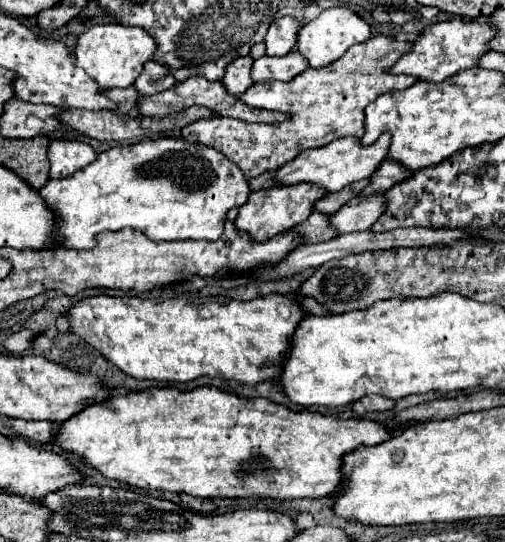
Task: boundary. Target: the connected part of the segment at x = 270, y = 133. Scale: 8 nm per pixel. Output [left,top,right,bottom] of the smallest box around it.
[182,35,416,177]

